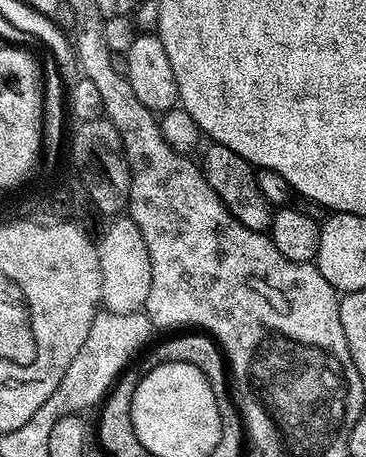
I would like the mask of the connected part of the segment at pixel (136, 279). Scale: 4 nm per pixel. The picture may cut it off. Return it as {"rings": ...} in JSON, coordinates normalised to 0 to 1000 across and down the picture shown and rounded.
{"rings":[[[322,470],[303,484],[311,486],[281,505],[279,521],[262,527],[279,604],[279,667],[317,689],[385,685],[399,674],[404,635],[415,628],[415,567],[404,567],[404,532],[393,532],[383,497],[352,470]]]}

